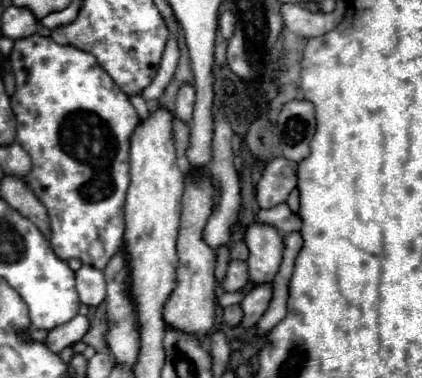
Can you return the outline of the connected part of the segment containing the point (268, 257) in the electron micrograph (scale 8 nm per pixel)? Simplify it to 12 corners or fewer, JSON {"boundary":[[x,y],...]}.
{"boundary":[[252,224],[244,240],[250,282],[270,284],[282,262],[282,236]]}

